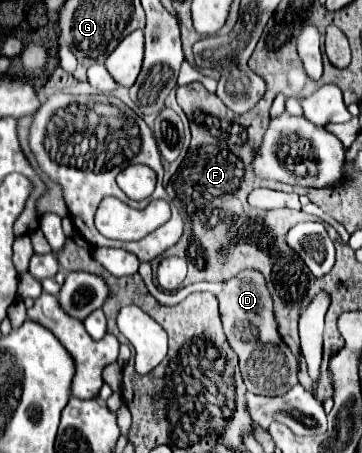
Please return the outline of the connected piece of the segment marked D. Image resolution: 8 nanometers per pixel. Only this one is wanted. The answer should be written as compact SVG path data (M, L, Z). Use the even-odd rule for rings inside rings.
M242 270L226 282L202 282L198 286L198 290L214 292L214 296L220 302L222 324L224 324L230 346L236 350L236 354L240 358L240 370L242 370L244 384L246 384L248 392L258 394L258 396L284 396L290 388L294 388L298 384L298 358L292 354L292 350L288 348L288 344L282 340L282 336L278 332L274 300L268 292L266 278L262 272L258 274L258 270Z

